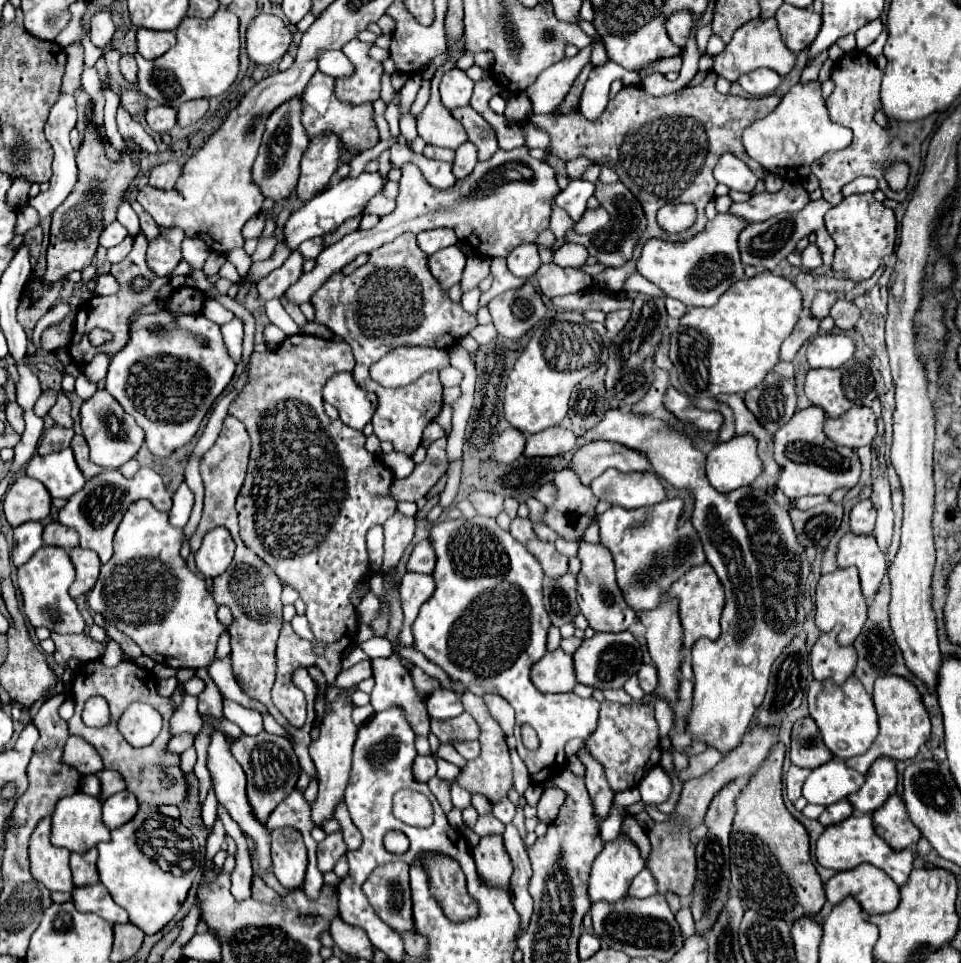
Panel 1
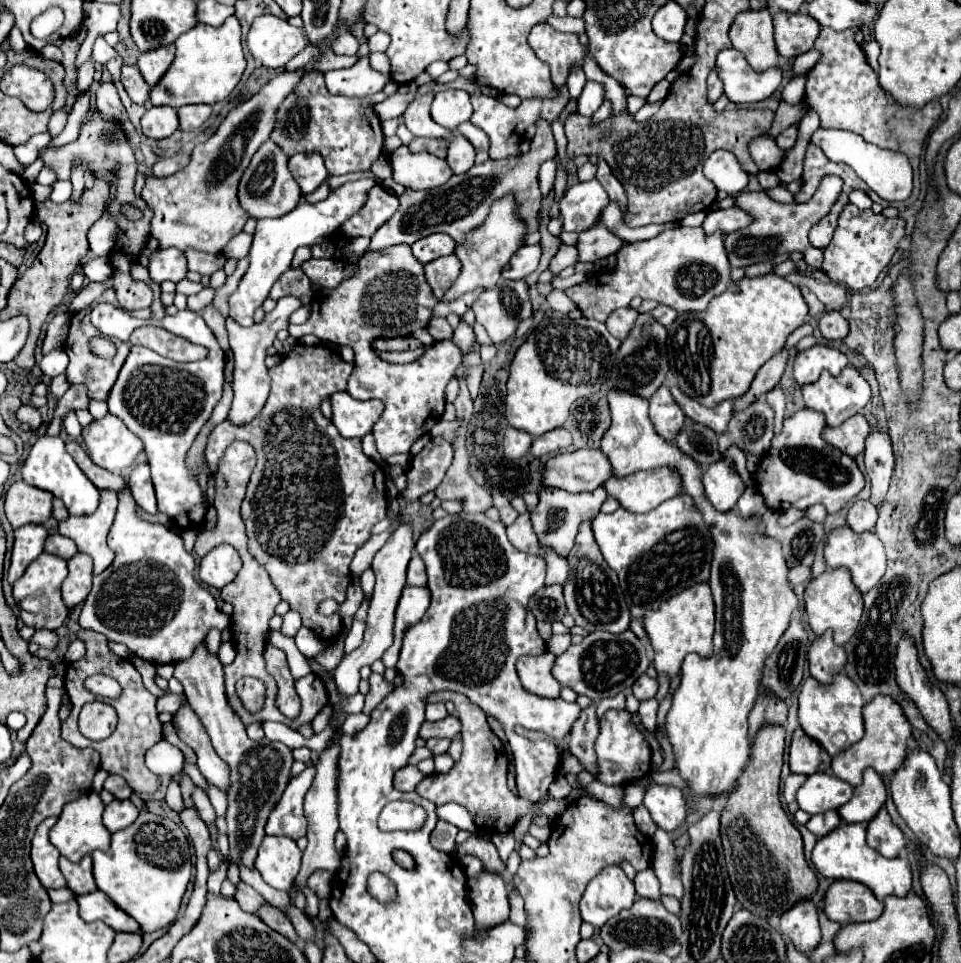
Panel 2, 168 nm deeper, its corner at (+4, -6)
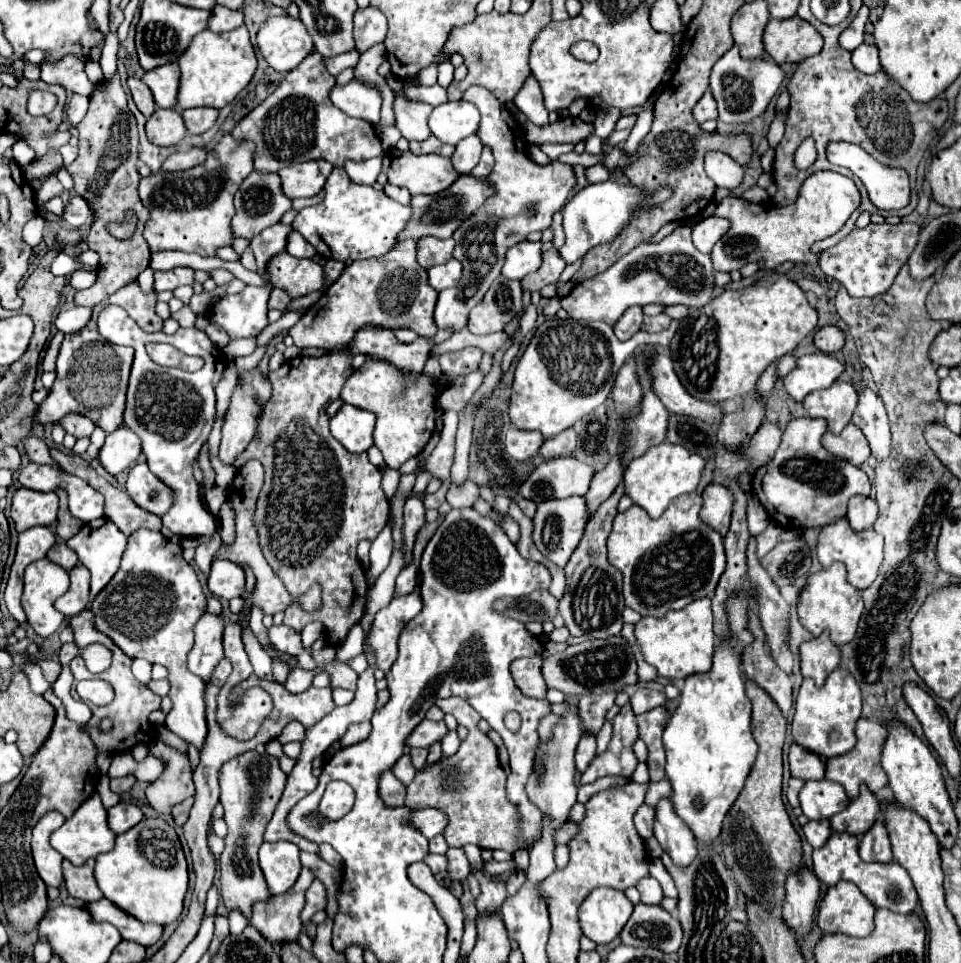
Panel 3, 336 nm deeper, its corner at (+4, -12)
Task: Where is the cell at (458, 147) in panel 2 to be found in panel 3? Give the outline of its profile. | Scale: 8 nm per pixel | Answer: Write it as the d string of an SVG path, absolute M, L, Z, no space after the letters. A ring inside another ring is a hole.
M473 134L473 136L469 136L469 138L465 138L465 140L461 140L461 142L457 144L457 148L455 148L453 156L451 156L451 162L453 162L453 166L455 166L461 174L469 174L469 172L477 166L479 156L481 156L481 150L483 150L483 144L481 144L481 140Z

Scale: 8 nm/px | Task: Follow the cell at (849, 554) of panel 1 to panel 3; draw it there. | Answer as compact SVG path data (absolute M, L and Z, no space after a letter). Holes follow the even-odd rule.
M839 518L821 528L817 538L817 560L823 568L829 568L833 562L843 562L847 566L847 580L859 590L869 588L877 578L877 570L883 560L883 536L879 536L879 532L875 532L873 528L855 532L849 526L847 518Z

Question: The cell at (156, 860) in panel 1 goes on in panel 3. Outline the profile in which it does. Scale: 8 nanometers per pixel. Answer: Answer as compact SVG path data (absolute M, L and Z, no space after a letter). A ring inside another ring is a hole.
M143 818L131 832L117 836L111 852L97 856L95 880L107 900L141 922L165 926L177 920L187 892L187 862L175 830L161 818Z

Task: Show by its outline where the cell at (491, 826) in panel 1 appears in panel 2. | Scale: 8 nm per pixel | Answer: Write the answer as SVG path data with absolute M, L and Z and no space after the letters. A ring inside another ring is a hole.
M471 834L463 844L457 844L455 856L459 858L463 854L475 854L475 856L479 856L483 860L483 866L487 870L503 874L503 862L499 858L499 852L497 852L497 848L489 840L481 838L477 834Z

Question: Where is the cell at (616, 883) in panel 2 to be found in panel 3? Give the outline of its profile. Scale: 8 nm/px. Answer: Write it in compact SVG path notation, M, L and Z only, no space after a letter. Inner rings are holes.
M597 888L587 896L587 900L579 908L581 930L595 944L609 944L621 934L631 912L633 912L633 904L627 900L627 896L623 892L615 892L613 888Z

